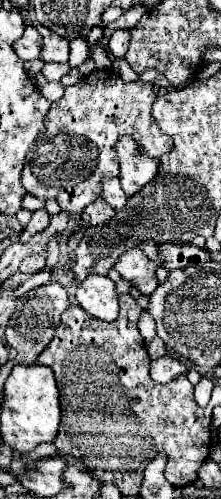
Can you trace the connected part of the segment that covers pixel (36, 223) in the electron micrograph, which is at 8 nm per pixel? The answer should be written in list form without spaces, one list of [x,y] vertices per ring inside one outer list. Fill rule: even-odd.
[[[41,209],[41,211],[35,211],[35,213],[33,213],[33,217],[31,217],[29,225],[23,229],[23,233],[33,235],[33,233],[43,231],[47,225],[49,225],[49,213],[47,213],[45,209]]]

